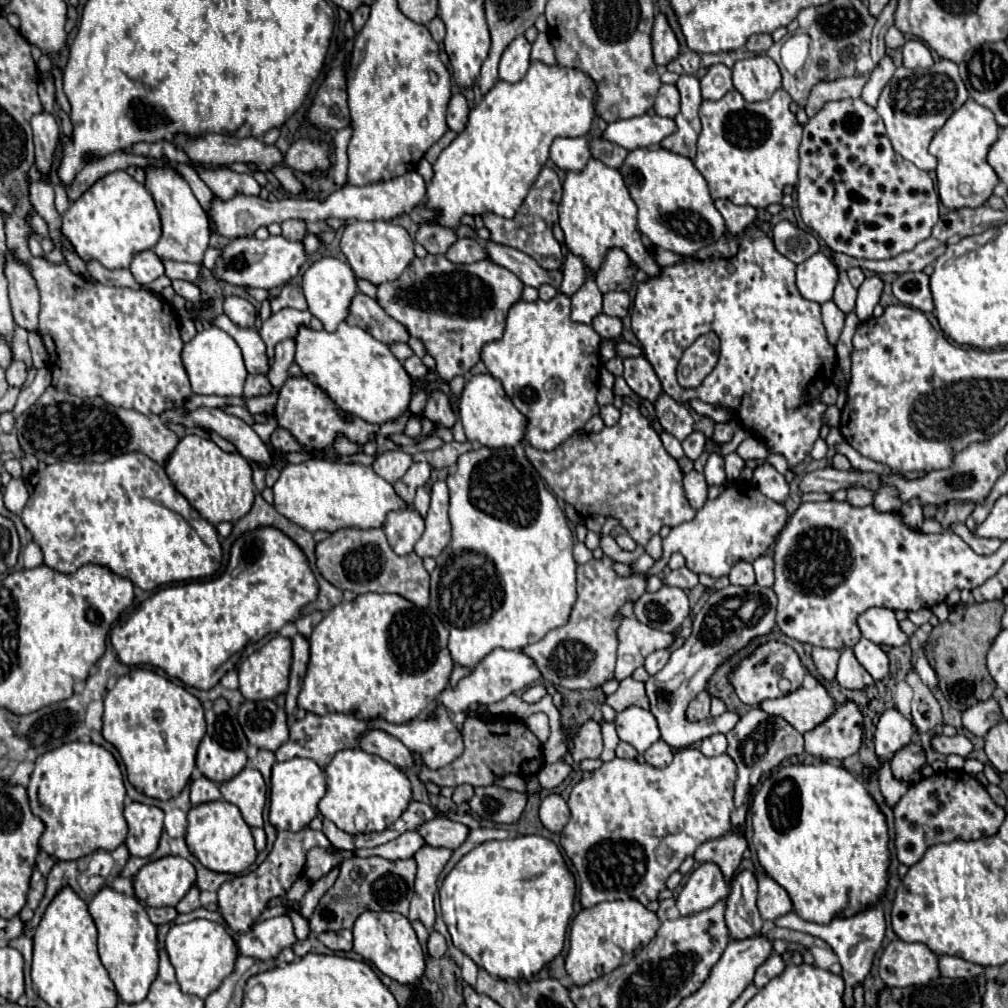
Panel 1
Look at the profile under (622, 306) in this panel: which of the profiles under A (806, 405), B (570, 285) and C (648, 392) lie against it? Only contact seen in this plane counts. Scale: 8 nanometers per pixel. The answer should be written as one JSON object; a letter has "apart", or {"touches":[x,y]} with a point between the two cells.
{"A":{"touches":[631,305]},"B":"apart","C":"apart"}

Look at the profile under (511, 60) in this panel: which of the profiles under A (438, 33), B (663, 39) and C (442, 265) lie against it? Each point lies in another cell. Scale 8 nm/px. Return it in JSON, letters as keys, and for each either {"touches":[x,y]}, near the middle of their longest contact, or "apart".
{"A":"apart","B":"apart","C":"apart"}

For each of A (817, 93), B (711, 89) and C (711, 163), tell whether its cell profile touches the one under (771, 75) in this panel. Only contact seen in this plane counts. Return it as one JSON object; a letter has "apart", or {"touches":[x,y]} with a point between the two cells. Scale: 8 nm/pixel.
{"A":"apart","B":{"touches":[732,79]},"C":{"touches":[755,101]}}

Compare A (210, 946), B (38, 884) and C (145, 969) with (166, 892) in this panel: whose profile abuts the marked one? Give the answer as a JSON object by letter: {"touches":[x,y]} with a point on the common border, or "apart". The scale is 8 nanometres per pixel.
{"A":"apart","B":"apart","C":{"touches":[138,900]}}

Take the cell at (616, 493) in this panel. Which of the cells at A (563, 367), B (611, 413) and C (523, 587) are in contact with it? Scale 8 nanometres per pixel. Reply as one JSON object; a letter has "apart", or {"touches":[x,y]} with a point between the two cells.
{"A":{"touches":[555,447]},"B":{"touches":[616,422]},"C":{"touches":[538,473]}}

